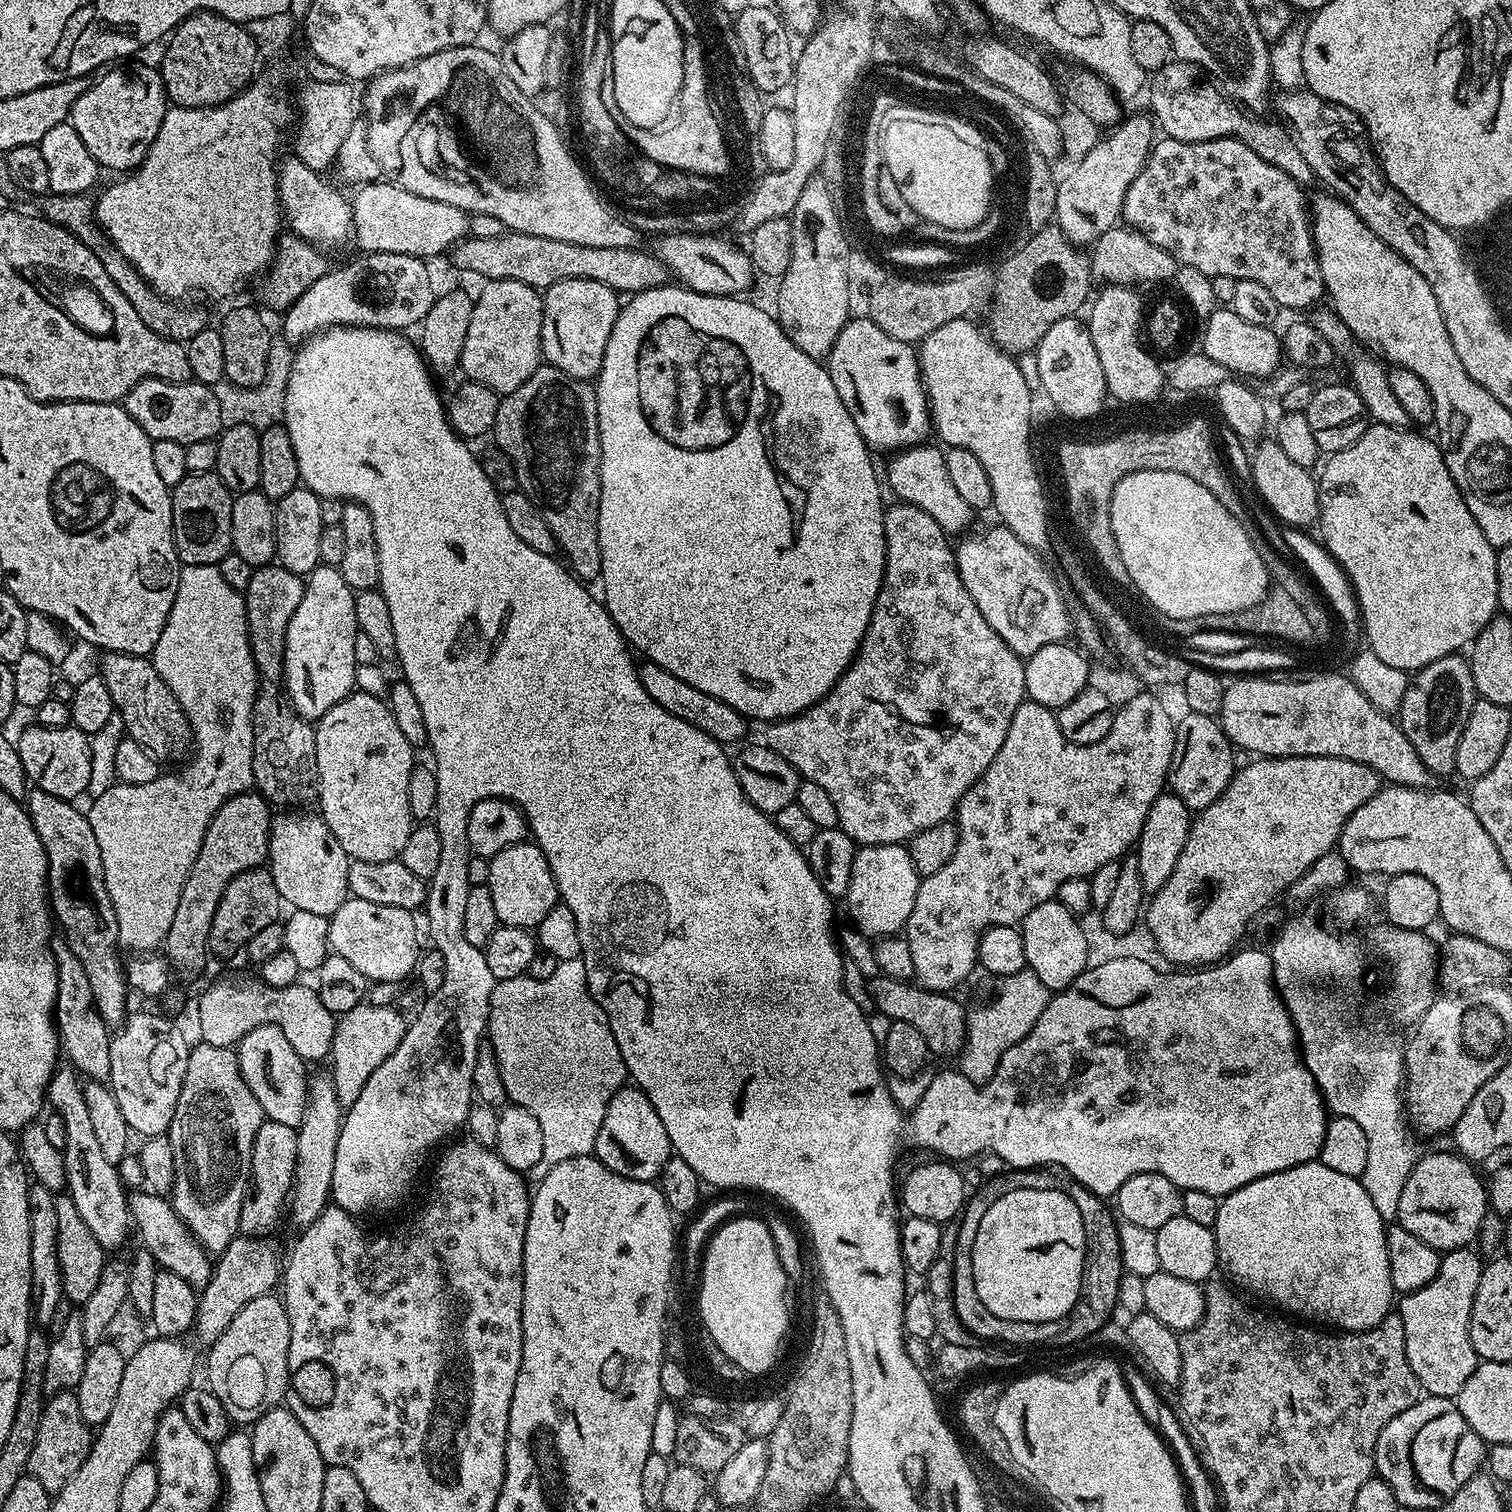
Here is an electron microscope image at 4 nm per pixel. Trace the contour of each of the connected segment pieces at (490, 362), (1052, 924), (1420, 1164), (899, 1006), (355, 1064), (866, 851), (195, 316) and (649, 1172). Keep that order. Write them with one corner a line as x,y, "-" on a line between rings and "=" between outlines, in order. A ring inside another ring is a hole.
490,280
475,297
466,342
463,343
459,371
498,394
518,390
530,374
542,367
542,318
544,297
537,289
513,280
=
1054,900
1042,902
1042,906
1034,906
1030,914
1019,925
1022,934
1022,946
1026,946
1027,971
1038,974
1042,986
1053,993
1068,988
1084,973
1087,968
1087,950
1085,935
1079,928
1079,919
1066,906
=
1452,1150
1421,1155
1410,1178
1406,1178
1406,1186
1402,1186
1396,1220
1414,1238
1422,1238
1426,1246
1441,1254
1469,1247
1477,1239
1482,1220
1490,1213
1485,1181
1472,1168
1475,1167
1469,1161
=
883,974
871,977
868,992
872,995
873,1009
886,1014
889,1021
897,1020
913,1025
926,1040
926,1046
933,1057
955,1057
963,1048
964,1039
968,1036
968,1012
955,1000
955,995
931,992
915,982
895,980
=
360,1003
348,1013
336,1020
336,1033
333,1036
330,1063
332,1072
330,1079
336,1086
336,1096
340,1099
341,1109
349,1106
362,1094
362,1086
366,1086
366,1078
398,1050
398,1042
402,1042
406,1027
406,1016
388,1004
=
865,844
857,847
854,854
854,866
850,866
850,886
846,897
848,912
852,915
851,923
869,938
903,933
910,918
910,910
914,910
914,898
918,898
918,886
921,879
904,844
=
52,194
41,199
39,204
39,215
43,219
51,220
53,225
66,229
86,246
90,246
90,250
96,255
99,267
103,268
104,273
114,282
117,293
122,299
130,302
134,310
138,310
138,318
141,324
147,326
148,331
163,336
165,340
187,342
190,338
194,338
194,334
209,327
210,320
202,309
187,308
189,306
187,303
165,300
163,296
159,296
155,290
148,287
148,282
140,278
135,268
120,255
120,251
108,239
104,229
96,223
94,200
91,195
58,196
=
635,1086
619,1088
606,1106
606,1118
602,1118
602,1130
598,1130
595,1157
614,1174
622,1174
635,1180
655,1181
662,1166
673,1156
672,1143
658,1118
658,1110
646,1098
642,1089

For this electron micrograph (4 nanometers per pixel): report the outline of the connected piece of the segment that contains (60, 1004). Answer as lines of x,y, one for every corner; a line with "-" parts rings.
63,938
53,939
51,945
52,957
56,963
58,974
58,994
56,995
56,1011
54,1023
58,1033
58,1044
68,1055
67,1063
81,1077
88,1080
107,1081
110,1074
110,1026
98,1014
94,994
90,994
90,982
82,964
70,950
68,941

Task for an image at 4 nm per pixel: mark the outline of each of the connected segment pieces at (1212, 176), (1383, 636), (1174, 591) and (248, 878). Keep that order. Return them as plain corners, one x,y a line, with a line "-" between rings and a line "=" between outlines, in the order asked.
1235,136
1215,138
1213,141
1206,142
1184,142
1160,138
1153,143
1152,151
1148,153
1148,160
1145,162
1144,168
1134,178
1134,182
1130,182
1130,186
1126,190
1122,220
1127,227
1137,228
1142,235
1150,238
1150,242
1154,242
1154,246
1162,246
1162,250
1166,250
1166,254
1170,254
1176,259
1177,265
1194,266
1198,270
1202,270
1202,274
1210,277
1229,276
1237,281
1262,282
1262,286
1266,286
1266,290
1270,290
1274,302
1280,305
1281,309
1308,308
1307,310
1312,310
1325,299
1326,293
1322,270
1316,261
1316,248
1312,244
1310,220
1306,215
1306,200
1300,197
1300,193
1302,193
1302,188
1296,184
1290,174
1284,173
1278,167
1272,166
1265,159
1260,158
1250,146
1236,139
=
1373,423
1369,426
1363,434
1361,434
1355,442
1350,446
1346,446
1340,452
1333,452
1323,461
1322,467
1318,472
1318,483
1316,489
1318,490
1318,506
1320,507
1320,515
1318,517
1318,529
1324,535
1322,537
1322,544
1328,549
1329,554
1340,564
1341,569
1348,576
1348,580
1352,585
1352,589
1356,595
1356,601
1359,604
1359,616
1362,621
1362,632
1366,637
1367,647
1374,654
1378,654
1378,658
1382,658
1382,662
1386,662
1389,666
1394,666
1398,670
1409,674
1415,674
1421,668
1430,666
1430,662
1438,662
1438,658
1443,656
1451,656
1459,653
1461,650
1467,649
1475,640
1477,634
1492,620
1492,617
1497,615
1498,612
1498,574
1496,573
1496,549
1490,546
1490,542
1486,542
1486,534
1482,534
1482,530
1478,527
1478,522
1474,522
1474,514
1470,514
1470,510
1466,506
1466,502
1462,498
1462,494
1458,490
1458,486
1454,482
1454,478
1450,474
1450,470
1444,461
1444,449
1440,447
1435,439
1427,440
1424,436
1419,436
1418,433
1412,432
1416,430
1409,430
1408,428
1391,428
1385,424
=
1169,468
1138,470
1126,474
1126,478
1122,478
1114,486
1108,513
1110,514
1110,526
1114,530
1116,555
1120,556
1121,562
1124,564
1123,570
1128,575
1131,587
1136,587
1162,615
1169,616
1169,621
1175,622
1186,618
1198,618
1206,614
1230,614
1238,610
1246,610
1259,602
1263,596
1268,595
1270,591
1268,571
1258,550
1254,550
1254,542
1249,538
1242,521
1234,518
1234,514
1230,514
1230,510
1226,510
1226,506
1222,506
1222,502
1218,502
1218,498
1214,498
1214,494
1210,494
1210,490
1206,490
1206,486
1198,486
1198,482
1194,482
1194,478
1190,478
1186,474
1178,474
=
263,867
252,868
238,874
226,886
216,907
214,922
210,926
209,949
220,956
232,956
236,951
247,949
250,938
262,934
266,926
281,919
282,901
272,881
272,876

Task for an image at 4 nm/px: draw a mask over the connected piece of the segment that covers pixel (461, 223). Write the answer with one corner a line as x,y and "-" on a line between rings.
373,182
355,189
356,197
350,203
353,212
354,240
361,244
364,252
385,252
386,254
410,254
421,258
447,253
452,245
459,244
470,232
470,216
450,202
434,202
434,198
422,198
410,194
410,190
399,188
391,182

